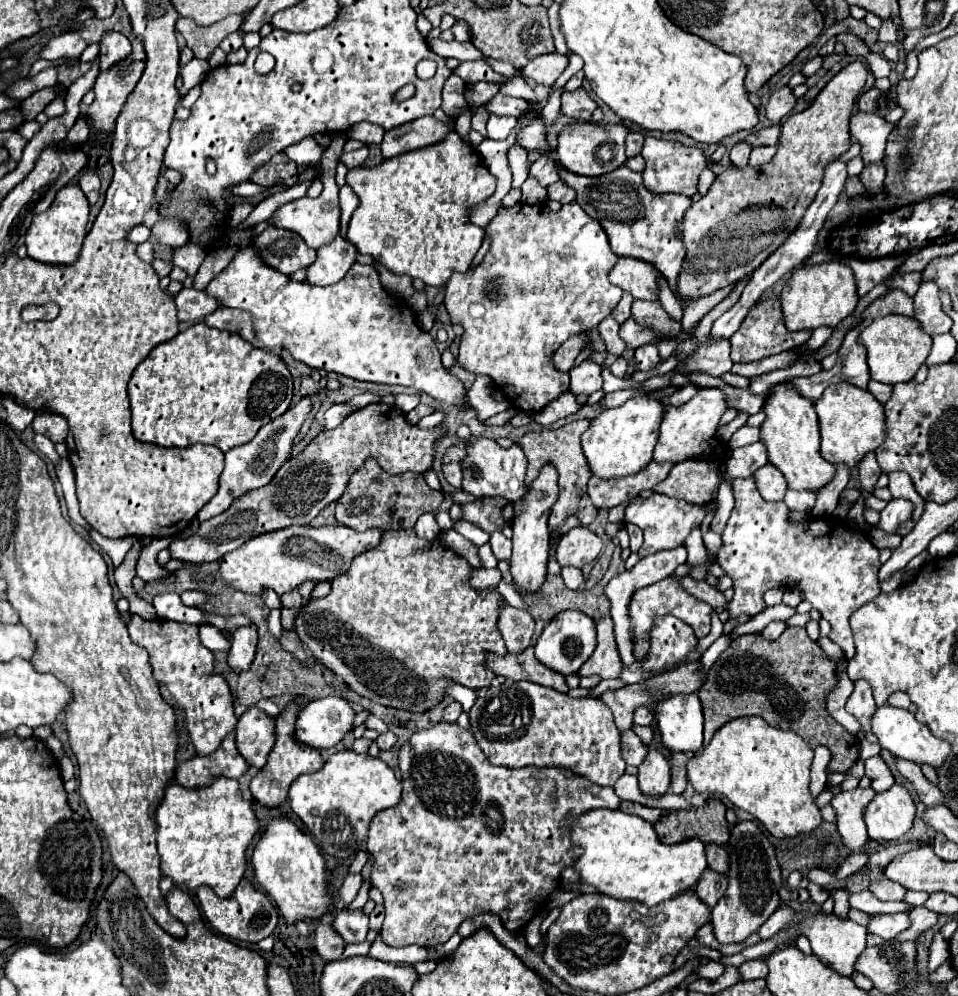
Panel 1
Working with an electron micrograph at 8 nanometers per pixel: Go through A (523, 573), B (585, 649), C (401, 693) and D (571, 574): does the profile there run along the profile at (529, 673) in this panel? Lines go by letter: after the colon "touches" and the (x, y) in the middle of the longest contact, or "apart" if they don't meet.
A: apart
B: touches (546, 665)
C: touches (488, 665)
D: apart

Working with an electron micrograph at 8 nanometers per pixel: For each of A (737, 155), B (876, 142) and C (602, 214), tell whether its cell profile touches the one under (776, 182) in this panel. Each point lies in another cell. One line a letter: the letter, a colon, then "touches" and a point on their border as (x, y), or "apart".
A: touches (741, 168)
B: touches (848, 128)
C: touches (685, 255)

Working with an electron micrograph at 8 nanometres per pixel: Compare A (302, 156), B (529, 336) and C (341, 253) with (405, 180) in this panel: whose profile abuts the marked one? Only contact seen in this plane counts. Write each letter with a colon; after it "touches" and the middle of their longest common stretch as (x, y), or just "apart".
A: apart
B: touches (455, 272)
C: touches (352, 244)

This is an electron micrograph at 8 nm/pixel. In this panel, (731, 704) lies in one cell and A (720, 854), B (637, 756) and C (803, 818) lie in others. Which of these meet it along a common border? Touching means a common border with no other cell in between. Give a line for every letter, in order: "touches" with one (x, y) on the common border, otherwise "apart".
A: apart
B: apart
C: touches (769, 725)

